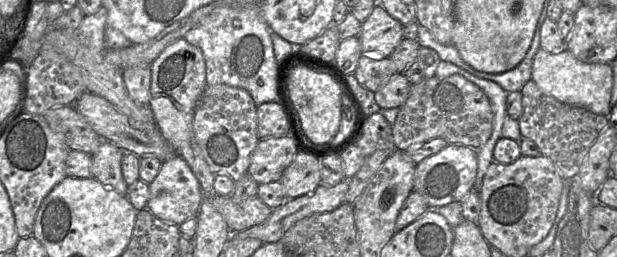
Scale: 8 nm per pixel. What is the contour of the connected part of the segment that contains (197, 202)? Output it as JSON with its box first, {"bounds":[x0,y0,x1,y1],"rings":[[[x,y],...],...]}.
{"bounds":[146,155,203,225],"rings":[[[177,155],[162,162],[159,173],[149,184],[146,208],[161,220],[180,225],[197,216],[202,200],[203,192],[196,176],[187,162]]]}

